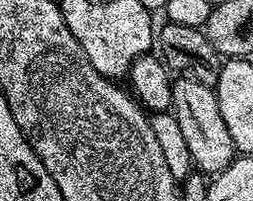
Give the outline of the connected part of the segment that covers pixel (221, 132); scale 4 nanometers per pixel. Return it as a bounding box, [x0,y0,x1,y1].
[170,76,237,176]

